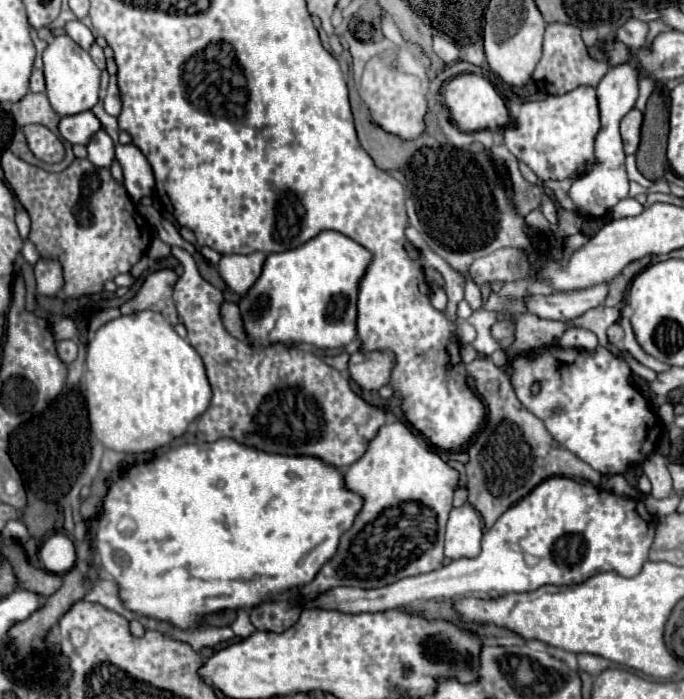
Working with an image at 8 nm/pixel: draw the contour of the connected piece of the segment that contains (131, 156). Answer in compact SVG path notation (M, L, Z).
M131 143L131 145L115 145L115 157L123 167L123 183L135 203L141 197L151 195L155 191L153 169L145 155Z

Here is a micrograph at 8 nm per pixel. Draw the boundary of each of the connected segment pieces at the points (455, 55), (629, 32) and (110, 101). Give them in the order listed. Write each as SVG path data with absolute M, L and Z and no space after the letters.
M439 35L433 37L433 51L435 51L435 55L439 59L445 61L445 65L451 65L451 63L459 61L459 49L457 49L457 45L453 41L447 41L447 39L439 37Z
M629 19L629 21L617 31L617 39L623 41L627 47L637 49L637 47L641 47L641 45L645 43L647 33L649 33L649 25L647 25L647 23L637 21L637 19Z
M117 77L109 79L109 87L107 87L107 95L103 99L105 103L105 111L113 117L117 117L121 113L121 97L119 97L119 89L117 89Z

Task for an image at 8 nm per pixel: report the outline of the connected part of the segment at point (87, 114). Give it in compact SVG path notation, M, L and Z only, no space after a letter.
M83 111L83 113L77 113L77 115L67 115L67 117L61 117L61 121L59 121L59 133L69 143L87 145L91 135L97 133L99 129L101 129L101 123L91 111Z

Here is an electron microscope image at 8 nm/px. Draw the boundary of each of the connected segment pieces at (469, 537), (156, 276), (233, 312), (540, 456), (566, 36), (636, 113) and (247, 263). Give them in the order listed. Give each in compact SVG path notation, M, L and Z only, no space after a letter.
M469 503L451 509L445 533L445 557L477 557L481 553L481 535L481 517Z
M161 269L145 277L141 289L135 295L135 309L159 311L171 325L177 325L177 311L173 305L173 285L177 275L171 269Z
M223 301L221 303L221 319L223 319L223 325L225 329L237 337L237 339L245 339L245 333L241 329L241 317L239 317L239 307L231 301Z
M481 357L475 359L473 363L467 365L467 375L473 379L473 387L475 391L481 395L481 399L487 405L487 419L485 419L485 427L481 427L481 431L477 433L477 437L471 441L471 445L467 447L469 453L469 465L467 465L467 491L469 491L469 503L481 513L485 527L493 527L493 523L497 521L497 517L501 517L513 503L517 503L519 499L523 499L535 485L539 485L541 481L545 481L547 477L553 475L563 475L563 477L571 477L571 479L579 479L579 481L587 481L591 485L597 485L601 479L601 473L595 471L593 467L589 467L585 461L581 461L577 455L573 455L571 451L567 451L565 447L561 447L545 429L543 421L539 417L535 417L533 413L529 413L521 401L517 399L513 385L507 377L507 373L499 367L493 365L491 357Z
M551 23L545 29L545 43L543 43L543 57L533 73L533 79L539 87L545 85L545 91L551 95L563 95L569 93L581 85L597 87L603 75L609 71L607 61L595 61L589 57L583 41L581 41L581 31L573 25L563 25L563 23Z
M631 109L623 119L621 119L621 137L623 137L623 147L625 153L635 153L639 147L639 129L641 129L643 115L639 109Z
M265 253L249 255L223 255L219 261L219 275L239 295L245 295L249 287L259 279L265 263Z

